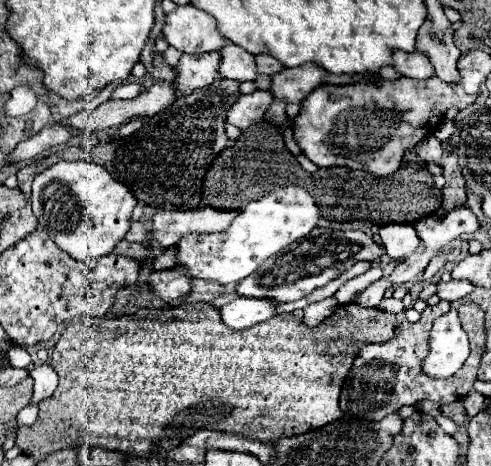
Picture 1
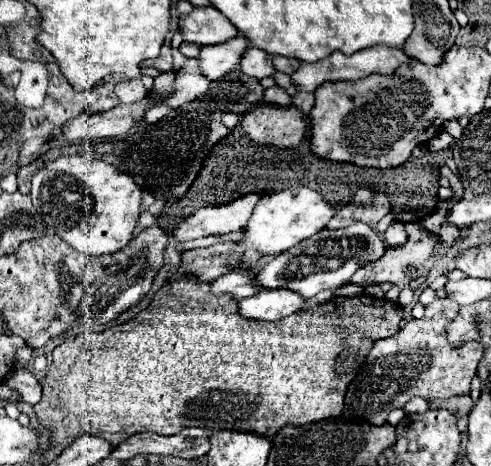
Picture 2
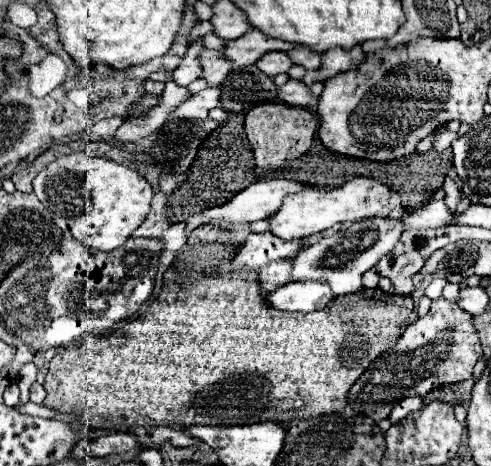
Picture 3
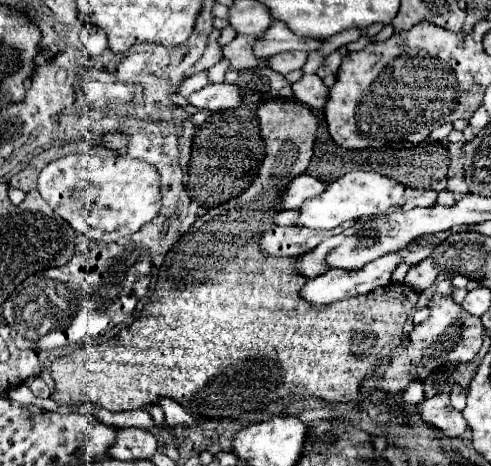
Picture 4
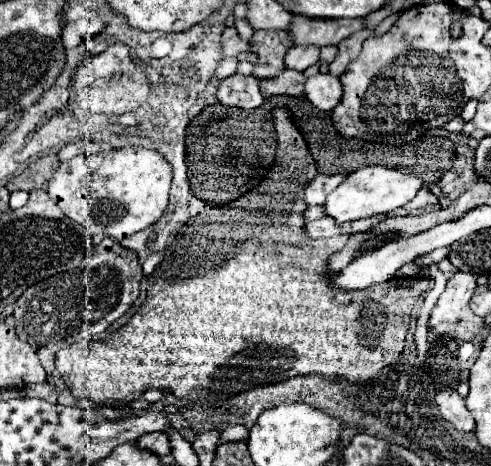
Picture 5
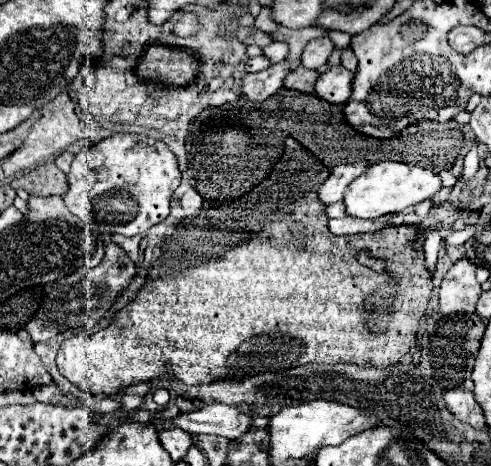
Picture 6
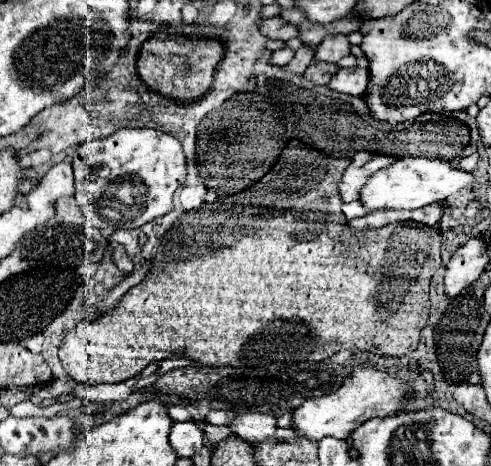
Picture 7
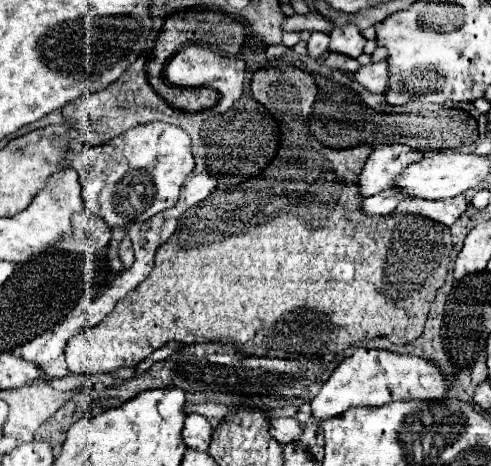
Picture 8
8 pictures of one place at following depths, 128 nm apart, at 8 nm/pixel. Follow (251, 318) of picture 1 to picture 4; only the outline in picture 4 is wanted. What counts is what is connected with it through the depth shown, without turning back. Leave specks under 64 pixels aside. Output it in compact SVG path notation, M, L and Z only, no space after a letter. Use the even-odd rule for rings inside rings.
M390 254L374 260L372 264L366 264L362 270L354 270L354 272L326 270L324 274L310 278L300 288L300 296L312 306L324 306L358 294L368 294L374 288L388 286L390 274L398 264L400 264L400 256Z

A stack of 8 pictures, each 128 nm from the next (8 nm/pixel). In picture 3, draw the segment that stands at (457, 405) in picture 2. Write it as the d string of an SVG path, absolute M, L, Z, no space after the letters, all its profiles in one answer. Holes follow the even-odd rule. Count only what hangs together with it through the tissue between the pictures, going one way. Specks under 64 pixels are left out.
M466 380L466 382L460 382L456 386L450 386L450 388L440 388L440 390L434 390L426 396L426 404L438 400L438 402L444 402L444 404L466 404L470 400L470 394L472 394L472 386L474 386L474 380Z

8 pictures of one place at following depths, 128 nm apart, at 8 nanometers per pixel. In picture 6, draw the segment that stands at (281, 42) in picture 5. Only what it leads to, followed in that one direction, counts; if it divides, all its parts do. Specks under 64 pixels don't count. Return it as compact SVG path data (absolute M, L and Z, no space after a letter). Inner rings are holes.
M314 26L312 28L304 28L304 30L278 28L278 30L270 32L270 36L272 36L274 42L288 44L286 60L288 60L288 66L290 66L290 72L292 72L301 64L302 48L308 44L308 40L314 40L316 36L324 36L324 30L322 28L314 28Z

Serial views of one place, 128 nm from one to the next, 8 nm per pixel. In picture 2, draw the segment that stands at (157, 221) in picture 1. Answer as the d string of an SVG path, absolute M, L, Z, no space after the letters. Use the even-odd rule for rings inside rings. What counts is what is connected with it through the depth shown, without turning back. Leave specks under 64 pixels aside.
M246 194L224 206L200 208L196 214L186 216L172 230L172 236L178 242L184 242L184 240L202 238L208 234L238 232L240 228L244 228L244 224L252 216L252 210L254 210L258 198L260 198L260 194Z

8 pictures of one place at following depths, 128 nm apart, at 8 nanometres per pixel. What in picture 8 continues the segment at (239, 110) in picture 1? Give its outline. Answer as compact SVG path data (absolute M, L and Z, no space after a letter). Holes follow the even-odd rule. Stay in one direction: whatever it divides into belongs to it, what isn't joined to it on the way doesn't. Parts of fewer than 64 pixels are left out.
M386 60L378 62L378 64L366 64L362 68L358 68L352 74L354 82L358 82L364 90L372 92L372 94L382 94L386 90L388 84L388 70L386 70Z

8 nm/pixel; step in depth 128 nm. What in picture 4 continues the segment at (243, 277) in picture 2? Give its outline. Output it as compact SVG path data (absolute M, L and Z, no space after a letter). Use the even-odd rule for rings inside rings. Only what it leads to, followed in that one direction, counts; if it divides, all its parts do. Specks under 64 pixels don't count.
M322 242L320 246L316 246L314 250L298 256L296 260L296 272L300 272L302 276L310 278L310 276L316 276L316 274L322 274L328 266L324 264L324 258L326 258L326 252L330 248L330 242Z

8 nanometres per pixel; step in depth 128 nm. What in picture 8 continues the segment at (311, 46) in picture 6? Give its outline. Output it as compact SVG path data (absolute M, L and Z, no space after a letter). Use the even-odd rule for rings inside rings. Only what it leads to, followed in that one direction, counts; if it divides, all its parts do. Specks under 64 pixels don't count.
M346 24L346 26L334 28L330 32L328 52L336 52L336 54L358 58L362 54L364 44L366 44L366 40L362 38L360 30L354 24Z

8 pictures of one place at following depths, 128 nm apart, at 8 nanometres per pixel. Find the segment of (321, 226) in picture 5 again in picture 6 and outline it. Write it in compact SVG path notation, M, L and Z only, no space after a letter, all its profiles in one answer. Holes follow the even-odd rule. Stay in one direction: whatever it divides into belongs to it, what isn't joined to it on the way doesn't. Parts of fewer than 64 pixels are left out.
M352 216L344 218L330 218L328 228L334 236L346 236L346 234L360 234L360 232L376 232L380 228L388 226L384 220L360 220Z

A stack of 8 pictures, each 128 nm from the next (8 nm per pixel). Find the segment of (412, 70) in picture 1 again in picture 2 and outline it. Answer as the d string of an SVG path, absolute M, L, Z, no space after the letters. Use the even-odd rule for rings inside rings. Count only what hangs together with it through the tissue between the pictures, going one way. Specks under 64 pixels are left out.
M374 46L374 48L366 48L366 50L360 50L352 56L346 56L342 52L334 52L330 54L328 58L320 60L320 62L314 62L314 64L300 64L300 68L290 74L290 80L292 84L298 86L298 90L302 92L314 92L320 84L324 82L336 82L336 80L360 80L360 78L366 78L370 74L392 74L396 72L396 68L408 64L410 58L400 50L400 48L390 48L390 46Z

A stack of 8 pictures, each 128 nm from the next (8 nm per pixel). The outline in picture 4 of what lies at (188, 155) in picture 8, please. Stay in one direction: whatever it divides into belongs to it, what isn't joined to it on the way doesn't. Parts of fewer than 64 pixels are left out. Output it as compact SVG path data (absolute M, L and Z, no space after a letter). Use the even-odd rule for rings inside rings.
M64 156L50 162L40 172L38 192L50 204L50 208L76 232L106 246L118 242L118 238L138 232L144 224L158 216L162 206L160 176L156 168L130 156Z

